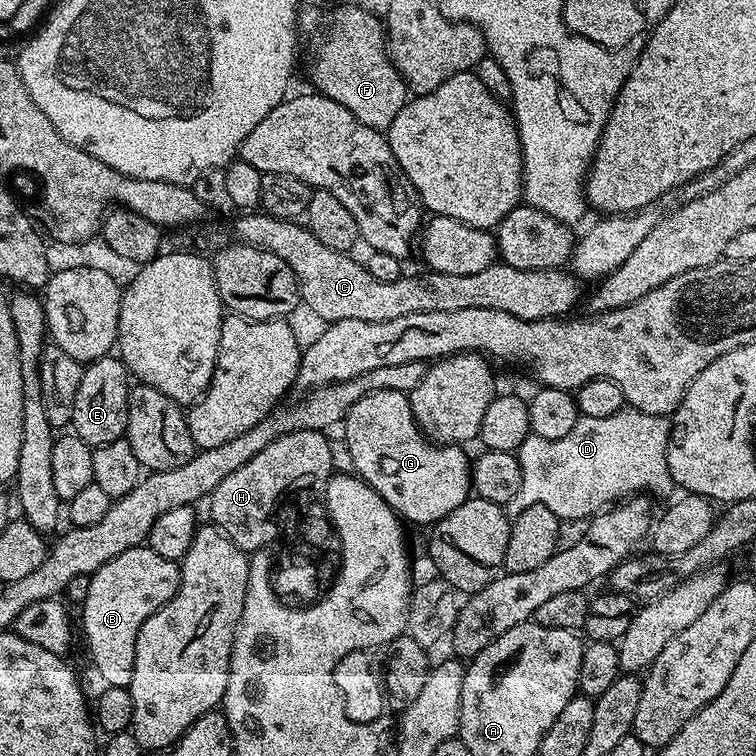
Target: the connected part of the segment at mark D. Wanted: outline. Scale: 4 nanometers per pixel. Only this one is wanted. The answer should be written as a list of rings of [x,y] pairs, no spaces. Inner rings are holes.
[[[631,406],[607,418],[580,416],[570,433],[560,439],[546,439],[529,433],[517,452],[522,468],[522,485],[518,494],[506,506],[509,517],[515,518],[528,506],[544,505],[561,521],[582,520],[595,515],[606,505],[639,494],[671,497],[676,485],[669,472],[668,446],[671,419],[646,414]]]

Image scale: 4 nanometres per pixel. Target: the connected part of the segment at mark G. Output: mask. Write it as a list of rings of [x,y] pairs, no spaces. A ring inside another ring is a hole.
[[[378,390],[358,398],[344,415],[343,428],[342,438],[350,450],[355,475],[366,481],[401,521],[431,526],[470,499],[470,456],[455,444],[432,443],[416,425],[405,393]]]

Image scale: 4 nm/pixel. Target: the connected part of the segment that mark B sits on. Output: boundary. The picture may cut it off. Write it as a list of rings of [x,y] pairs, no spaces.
[[[147,546],[131,548],[124,554],[118,554],[110,562],[103,564],[97,572],[93,572],[90,590],[82,603],[84,609],[84,640],[88,643],[88,656],[96,667],[96,672],[110,688],[127,688],[134,678],[134,646],[138,642],[138,630],[142,630],[142,622],[157,612],[180,588],[179,563],[170,558],[162,558],[162,554],[154,554]]]

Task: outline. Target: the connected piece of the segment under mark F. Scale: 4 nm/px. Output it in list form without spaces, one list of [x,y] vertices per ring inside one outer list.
[[[301,7],[298,12],[298,28],[303,35],[305,32],[308,36],[316,36],[321,31],[312,48],[312,65],[308,68],[312,75],[311,87],[319,95],[329,96],[338,102],[338,106],[346,106],[346,110],[350,110],[358,122],[366,122],[366,126],[381,130],[389,128],[394,118],[398,118],[398,110],[402,110],[402,106],[408,103],[410,93],[408,81],[392,65],[392,59],[388,56],[383,19],[364,8],[340,8],[324,24],[324,16],[318,9]]]

